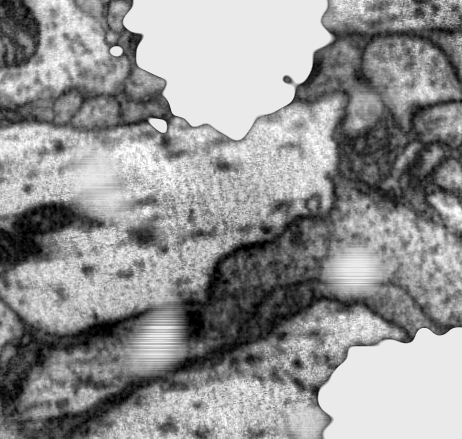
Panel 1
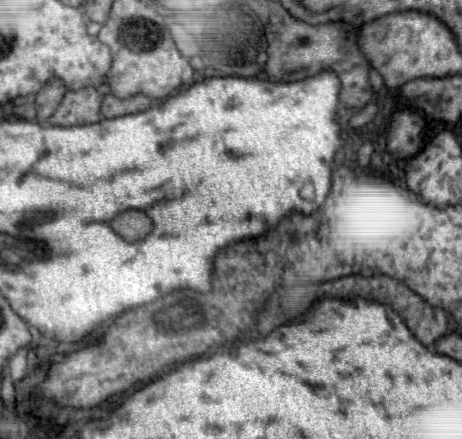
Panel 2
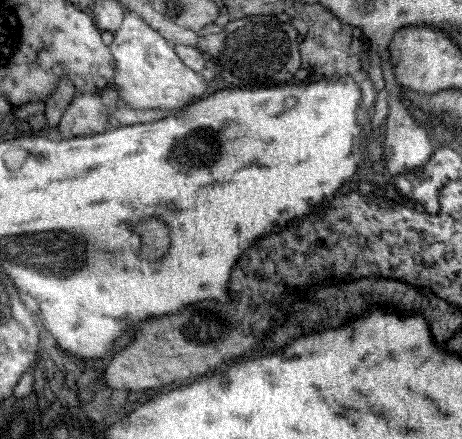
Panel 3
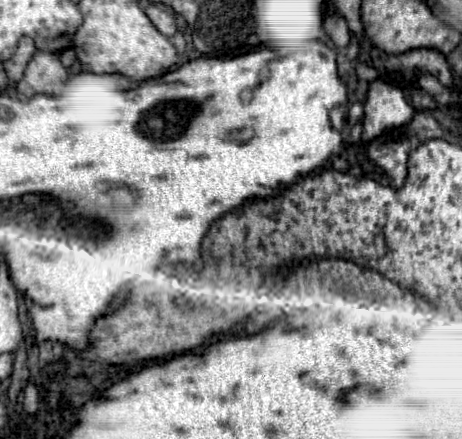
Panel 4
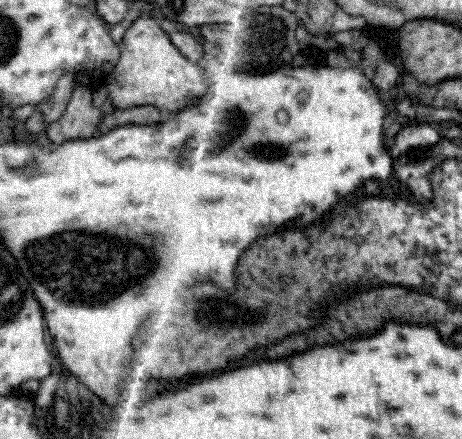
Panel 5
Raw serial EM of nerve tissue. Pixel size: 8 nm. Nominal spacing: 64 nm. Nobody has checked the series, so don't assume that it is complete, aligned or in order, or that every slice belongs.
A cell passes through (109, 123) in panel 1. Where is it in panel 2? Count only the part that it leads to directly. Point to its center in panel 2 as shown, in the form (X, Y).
(83, 106)

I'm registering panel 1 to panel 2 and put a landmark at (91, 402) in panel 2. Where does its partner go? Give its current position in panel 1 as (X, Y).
(89, 404)

